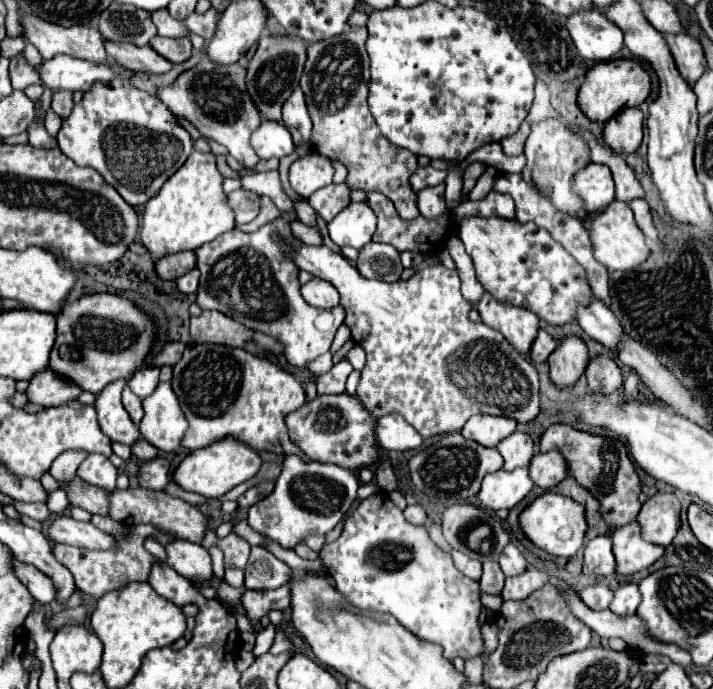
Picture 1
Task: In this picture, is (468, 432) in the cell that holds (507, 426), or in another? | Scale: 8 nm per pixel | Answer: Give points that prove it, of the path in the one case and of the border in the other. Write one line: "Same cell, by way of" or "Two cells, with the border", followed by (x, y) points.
Same cell, by way of (495, 424), (473, 427)

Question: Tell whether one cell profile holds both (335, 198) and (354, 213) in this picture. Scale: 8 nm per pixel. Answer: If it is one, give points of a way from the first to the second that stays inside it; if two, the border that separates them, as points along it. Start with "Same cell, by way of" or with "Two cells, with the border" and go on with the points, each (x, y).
Two cells, with the border (328, 223), (331, 220), (333, 220), (335, 216), (338, 216), (339, 212), (342, 212), (352, 202)

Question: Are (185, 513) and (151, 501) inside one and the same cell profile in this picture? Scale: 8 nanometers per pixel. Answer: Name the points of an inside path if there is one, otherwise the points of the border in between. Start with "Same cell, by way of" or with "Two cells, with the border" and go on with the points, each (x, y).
Same cell, by way of (167, 510)

